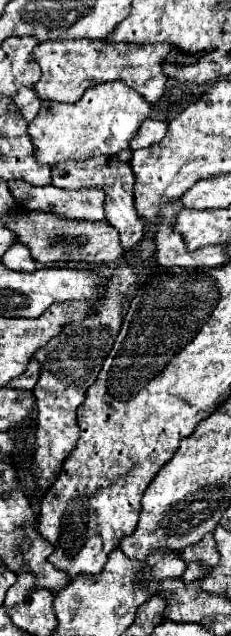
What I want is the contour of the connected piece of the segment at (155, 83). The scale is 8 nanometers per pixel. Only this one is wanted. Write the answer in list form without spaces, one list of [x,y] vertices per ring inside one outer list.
[[[74,39],[74,41],[44,41],[32,51],[32,59],[40,65],[42,77],[32,87],[40,99],[58,101],[58,103],[76,103],[88,87],[106,81],[124,81],[128,87],[144,95],[146,101],[158,103],[166,93],[164,65],[170,61],[178,67],[192,65],[204,51],[200,53],[184,53],[170,43],[152,43],[152,45],[132,45],[132,43],[110,43],[108,39]]]

